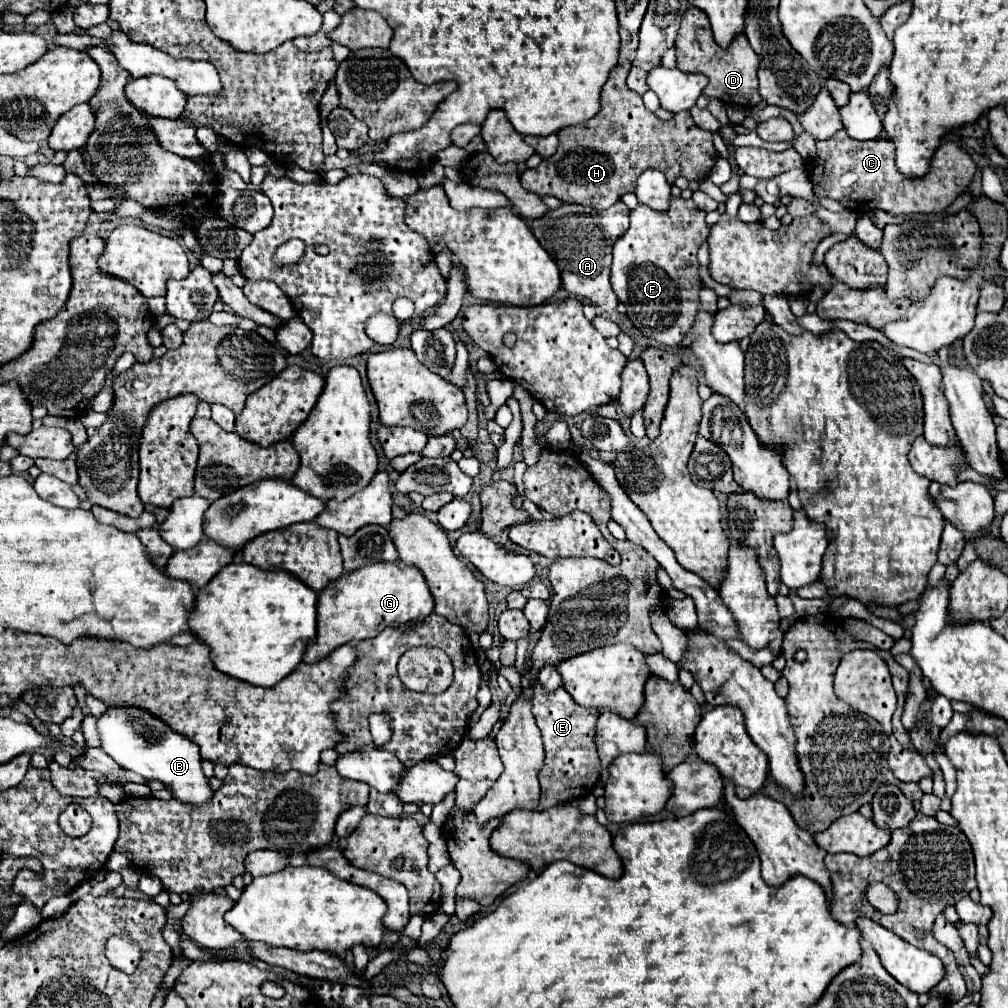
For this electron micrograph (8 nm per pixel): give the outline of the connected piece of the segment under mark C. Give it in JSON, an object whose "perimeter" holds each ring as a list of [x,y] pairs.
{"perimeter":[[[840,130],[826,142],[816,142],[818,156],[810,168],[810,178],[816,196],[838,200],[844,208],[856,214],[868,214],[870,210],[884,210],[892,216],[900,214],[940,214],[944,212],[972,182],[976,164],[954,142],[944,142],[934,158],[930,172],[924,178],[910,180],[898,174],[894,166],[894,144],[890,140],[858,142]]]}

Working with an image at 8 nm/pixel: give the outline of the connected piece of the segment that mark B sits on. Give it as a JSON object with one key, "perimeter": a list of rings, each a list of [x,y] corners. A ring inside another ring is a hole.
{"perimeter":[[[108,708],[108,712],[98,718],[98,732],[102,738],[102,750],[112,756],[116,764],[144,778],[162,782],[176,800],[198,808],[208,804],[214,796],[200,766],[198,746],[188,738],[174,734],[160,718],[140,708]]]}

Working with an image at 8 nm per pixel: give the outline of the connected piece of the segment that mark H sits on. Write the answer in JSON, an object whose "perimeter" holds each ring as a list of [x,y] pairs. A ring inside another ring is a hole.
{"perimeter":[[[620,28],[620,64],[610,72],[602,88],[600,112],[586,124],[560,130],[560,144],[552,158],[540,162],[538,168],[522,174],[522,186],[538,196],[554,196],[566,204],[582,204],[596,210],[604,210],[618,202],[626,192],[634,192],[634,182],[642,170],[656,168],[666,174],[666,180],[674,184],[678,176],[688,180],[708,178],[716,150],[712,144],[712,132],[698,128],[688,112],[678,112],[670,120],[662,122],[642,104],[642,98],[628,90],[626,76],[630,62],[638,48],[638,36]]]}

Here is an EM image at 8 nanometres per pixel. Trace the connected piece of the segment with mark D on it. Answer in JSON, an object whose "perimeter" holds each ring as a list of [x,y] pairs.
{"perimeter":[[[688,8],[682,16],[682,24],[676,36],[676,58],[678,58],[678,68],[682,72],[698,72],[710,78],[708,86],[704,88],[704,96],[714,96],[718,100],[722,100],[726,106],[746,106],[744,110],[748,110],[750,106],[756,106],[762,98],[758,94],[758,56],[754,54],[754,50],[750,50],[750,44],[746,42],[746,36],[738,36],[734,38],[730,50],[722,50],[712,36],[712,28],[710,28],[710,20],[708,16],[698,10],[698,8]]]}

